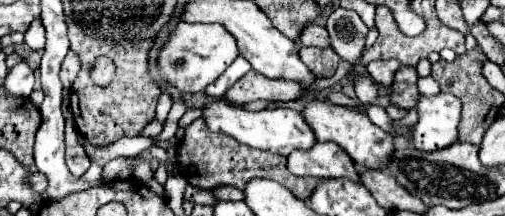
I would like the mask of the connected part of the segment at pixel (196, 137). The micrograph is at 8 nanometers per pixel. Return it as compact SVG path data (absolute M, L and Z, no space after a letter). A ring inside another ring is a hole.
M195 120L193 124L185 128L185 138L179 144L177 154L179 154L177 158L179 172L187 178L189 184L205 188L205 190L211 190L217 186L235 186L243 190L243 184L247 184L247 180L251 178L269 178L289 188L299 200L307 200L307 196L315 188L315 182L319 182L315 178L293 176L287 170L285 156L271 154L271 152L259 152L255 148L247 148L245 144L239 144L237 140L231 140L231 136L207 132L207 126L203 124L203 120Z

